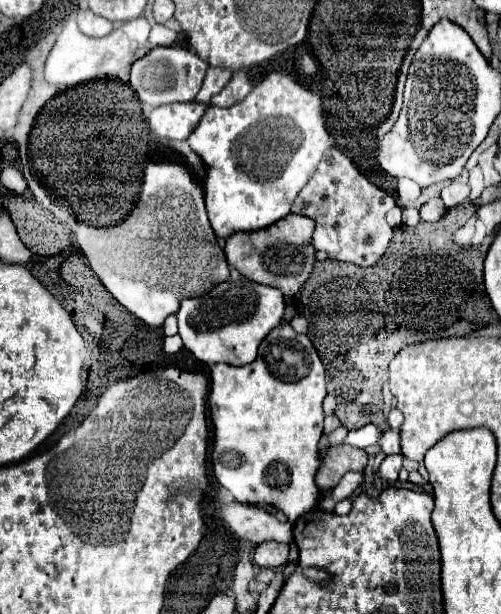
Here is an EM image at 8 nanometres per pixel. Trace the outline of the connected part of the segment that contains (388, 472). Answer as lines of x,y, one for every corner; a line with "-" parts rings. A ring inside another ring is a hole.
389,454
389,456
385,456
385,462
381,464
381,470
377,474
381,478
389,480
389,482
397,482
401,464
403,464
403,456
401,454

